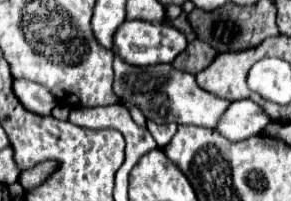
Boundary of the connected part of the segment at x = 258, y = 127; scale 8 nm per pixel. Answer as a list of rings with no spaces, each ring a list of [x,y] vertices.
[[[251,99],[233,101],[231,109],[227,109],[223,121],[219,121],[217,131],[231,141],[241,141],[251,135],[259,135],[273,119]]]

